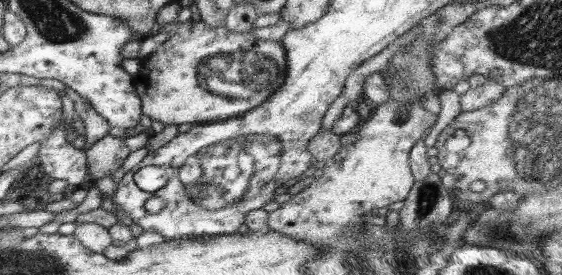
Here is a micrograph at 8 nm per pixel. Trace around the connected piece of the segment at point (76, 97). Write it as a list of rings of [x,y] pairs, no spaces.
[[[67,88],[64,91],[67,93],[66,96],[75,103],[76,116],[79,116],[84,122],[86,142],[81,150],[85,152],[97,140],[109,135],[109,122],[72,88]]]

